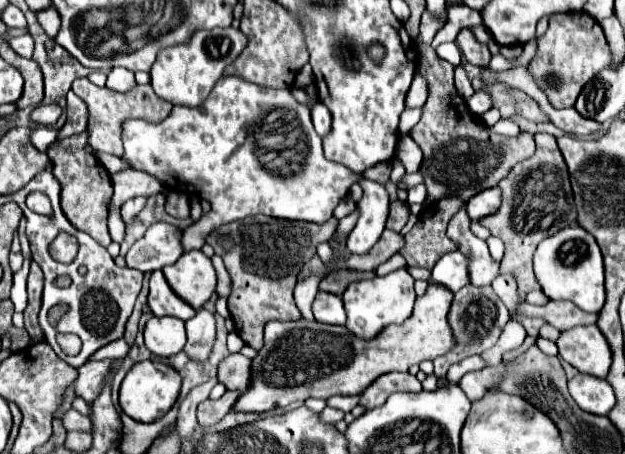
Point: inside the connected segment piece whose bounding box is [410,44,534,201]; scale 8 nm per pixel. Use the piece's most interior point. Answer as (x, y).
(461, 158)

